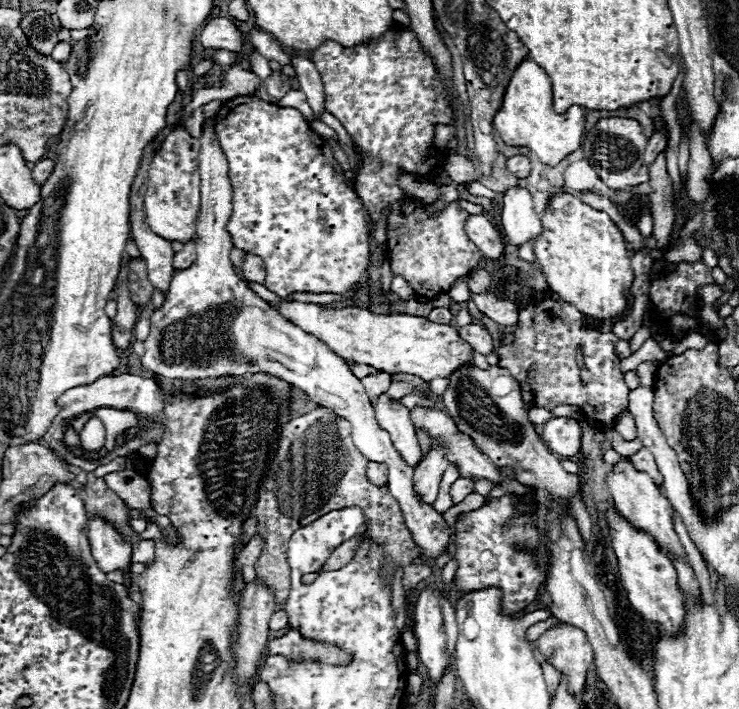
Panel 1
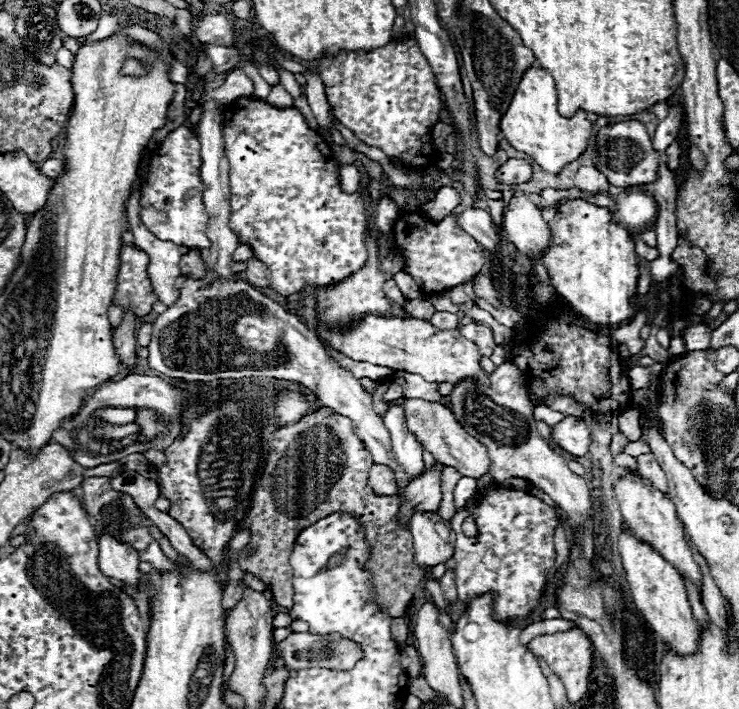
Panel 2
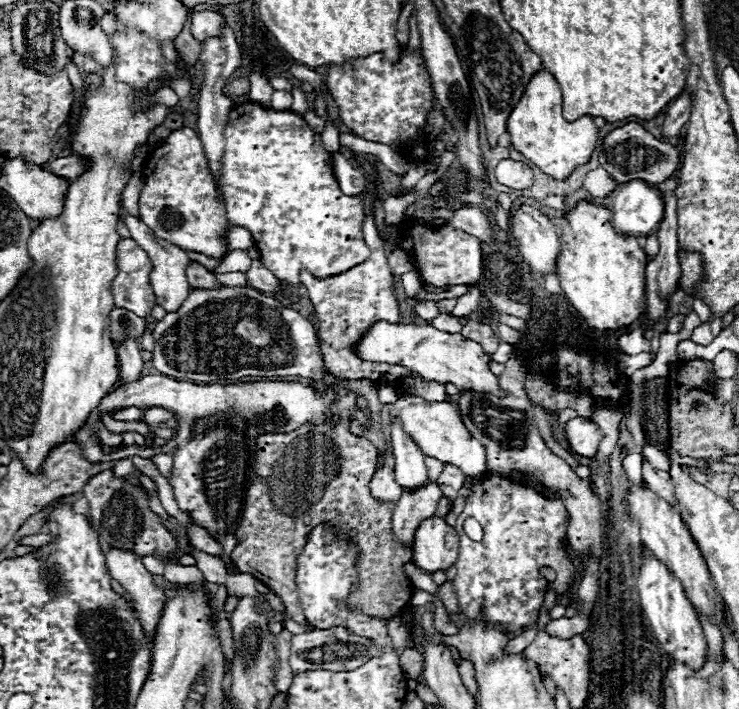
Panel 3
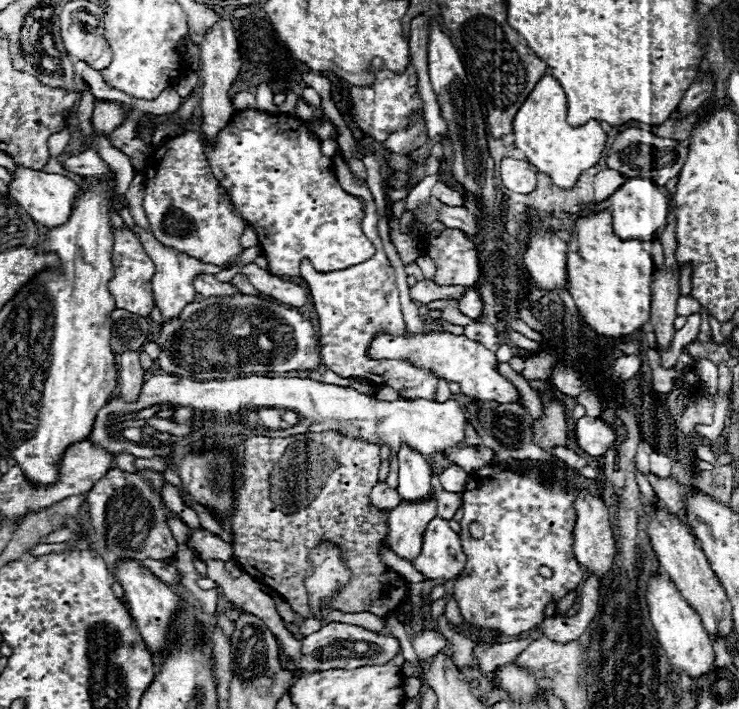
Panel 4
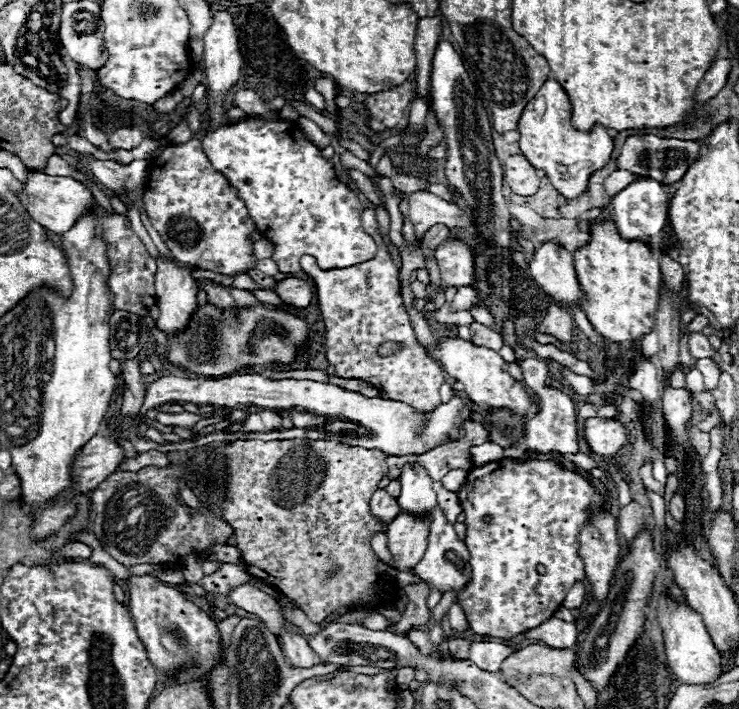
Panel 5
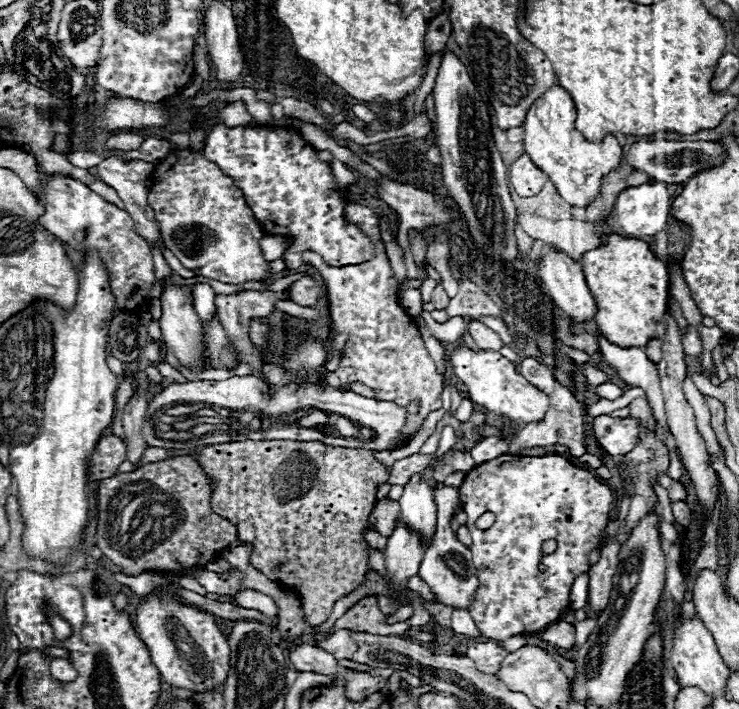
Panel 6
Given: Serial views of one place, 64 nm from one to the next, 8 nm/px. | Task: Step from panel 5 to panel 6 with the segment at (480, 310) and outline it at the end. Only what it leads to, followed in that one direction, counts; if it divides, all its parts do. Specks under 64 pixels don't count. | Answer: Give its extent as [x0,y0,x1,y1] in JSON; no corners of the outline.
[478,316,513,344]

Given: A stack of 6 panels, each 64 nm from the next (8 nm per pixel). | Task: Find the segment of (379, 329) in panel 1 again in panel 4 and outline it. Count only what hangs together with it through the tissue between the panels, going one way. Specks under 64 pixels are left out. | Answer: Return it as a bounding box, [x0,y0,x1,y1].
[368,332,520,402]

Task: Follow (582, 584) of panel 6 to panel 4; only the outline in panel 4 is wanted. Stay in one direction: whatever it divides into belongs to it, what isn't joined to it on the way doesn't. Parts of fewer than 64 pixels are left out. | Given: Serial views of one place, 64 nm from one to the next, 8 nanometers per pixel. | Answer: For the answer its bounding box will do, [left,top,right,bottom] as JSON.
[556,590,578,612]

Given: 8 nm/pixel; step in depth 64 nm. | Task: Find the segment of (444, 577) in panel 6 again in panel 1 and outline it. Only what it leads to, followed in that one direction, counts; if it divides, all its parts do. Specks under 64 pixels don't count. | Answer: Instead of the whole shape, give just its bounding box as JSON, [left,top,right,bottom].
[140,118,450,560]

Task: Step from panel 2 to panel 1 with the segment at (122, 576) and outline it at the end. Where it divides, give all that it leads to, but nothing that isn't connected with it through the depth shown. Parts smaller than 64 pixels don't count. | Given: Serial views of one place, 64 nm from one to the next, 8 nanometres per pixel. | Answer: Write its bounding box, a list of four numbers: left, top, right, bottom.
[88,518,132,576]

